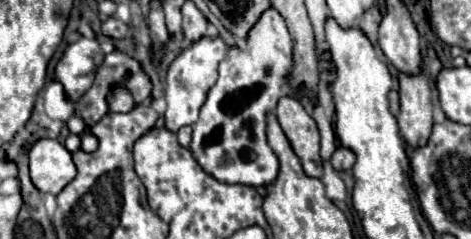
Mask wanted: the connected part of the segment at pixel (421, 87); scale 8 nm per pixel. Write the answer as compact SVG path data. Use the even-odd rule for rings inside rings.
M399 73L399 95L401 95L401 113L397 115L399 131L409 149L427 145L431 135L433 117L433 89L427 73L421 75L403 75Z

